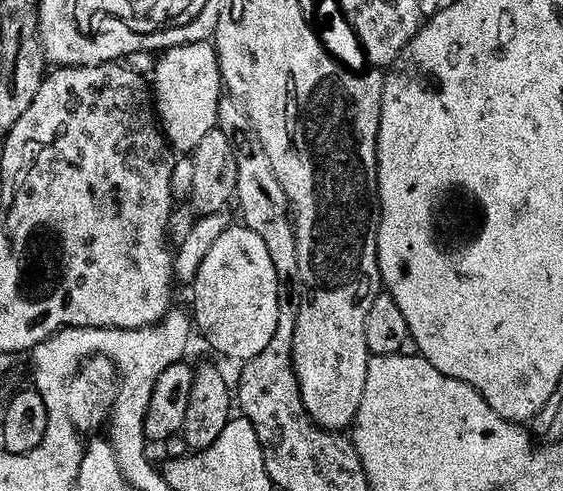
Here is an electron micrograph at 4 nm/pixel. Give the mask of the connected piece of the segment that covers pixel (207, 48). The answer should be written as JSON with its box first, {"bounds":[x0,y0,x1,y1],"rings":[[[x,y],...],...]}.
{"bounds":[151,39,223,155],"rings":[[[197,39],[193,43],[174,44],[158,60],[157,71],[151,77],[155,86],[155,108],[163,132],[170,146],[181,155],[196,154],[199,143],[203,143],[209,132],[217,128],[219,103],[223,100],[221,59],[216,48],[209,41]]]}

